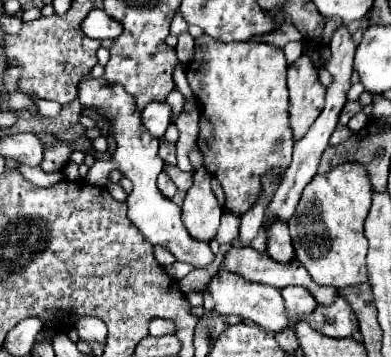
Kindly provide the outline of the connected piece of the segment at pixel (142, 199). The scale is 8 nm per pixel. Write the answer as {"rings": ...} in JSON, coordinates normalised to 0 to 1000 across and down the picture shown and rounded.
{"rings":[[[230,204],[212,216],[207,227],[207,255],[202,255],[202,289],[217,305],[243,305],[253,322],[279,333],[289,384],[299,395],[299,417],[279,451],[246,448],[243,462],[228,473],[223,513],[233,518],[269,518],[274,490],[289,473],[304,473],[325,501],[340,507],[340,535],[325,552],[330,574],[330,613],[335,625],[361,647],[361,658],[386,681],[427,697],[432,709],[448,714],[453,731],[473,731],[504,754],[529,754],[550,714],[535,692],[535,681],[514,681],[494,669],[463,619],[463,580],[448,574],[437,557],[417,552],[412,535],[402,529],[402,490],[417,479],[417,445],[402,434],[407,417],[407,389],[381,378],[361,339],[361,305],[345,294],[345,272],[320,261],[309,238],[284,238],[263,216],[240,218]]]}

